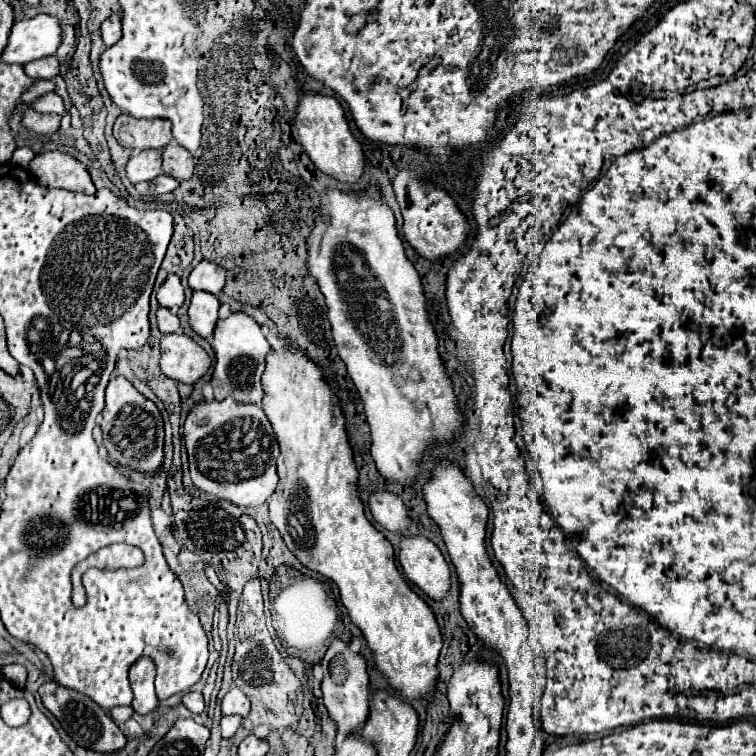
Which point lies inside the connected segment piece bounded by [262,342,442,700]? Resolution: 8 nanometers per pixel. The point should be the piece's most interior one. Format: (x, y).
(315, 506)

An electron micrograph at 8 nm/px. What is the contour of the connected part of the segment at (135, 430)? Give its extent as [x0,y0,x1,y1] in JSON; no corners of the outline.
[102,376,164,472]

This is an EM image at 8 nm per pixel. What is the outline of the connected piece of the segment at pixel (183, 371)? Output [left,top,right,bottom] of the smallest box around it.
[160,332,212,384]

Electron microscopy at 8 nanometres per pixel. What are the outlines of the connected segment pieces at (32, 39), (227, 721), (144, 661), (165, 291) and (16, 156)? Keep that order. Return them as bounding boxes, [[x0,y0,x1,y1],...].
[[2,14,62,64],[220,716,242,738],[130,656,158,716],[156,274,186,308],[11,147,35,168]]

